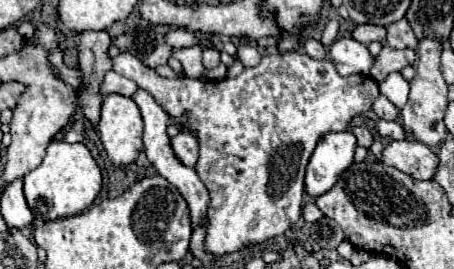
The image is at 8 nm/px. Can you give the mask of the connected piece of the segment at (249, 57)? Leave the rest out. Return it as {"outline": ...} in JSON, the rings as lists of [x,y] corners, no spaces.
{"outline":[[[241,44],[241,46],[239,46],[239,60],[241,60],[243,64],[259,64],[259,62],[261,62],[261,54],[257,52],[255,46]]]}

